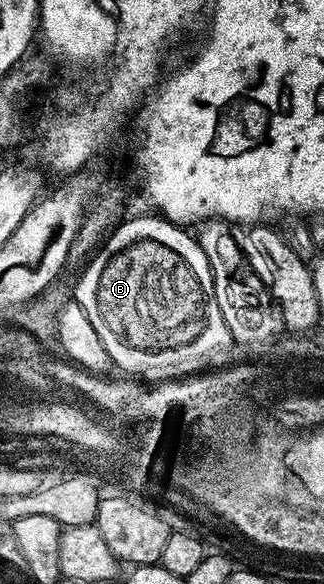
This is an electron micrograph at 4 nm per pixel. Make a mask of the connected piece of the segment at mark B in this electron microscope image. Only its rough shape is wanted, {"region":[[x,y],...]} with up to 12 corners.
{"region":[[128,217],[75,282],[122,373],[233,362],[198,237]]}

